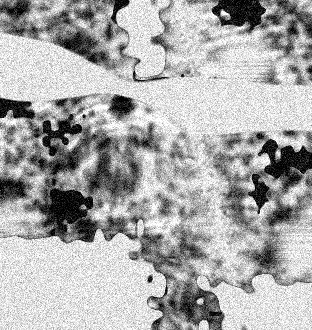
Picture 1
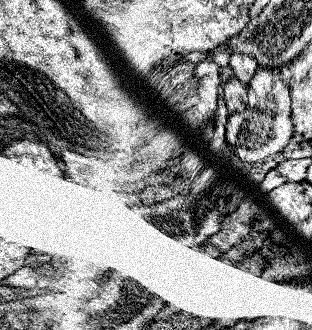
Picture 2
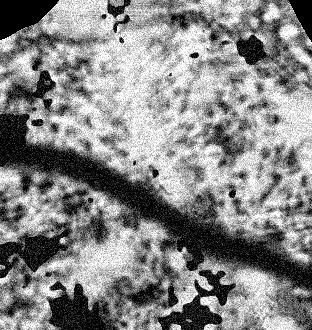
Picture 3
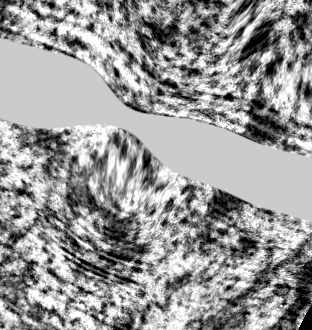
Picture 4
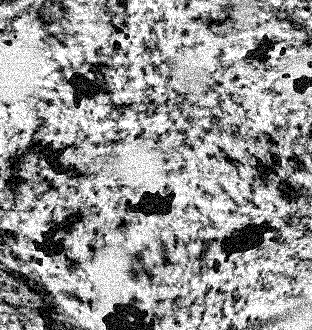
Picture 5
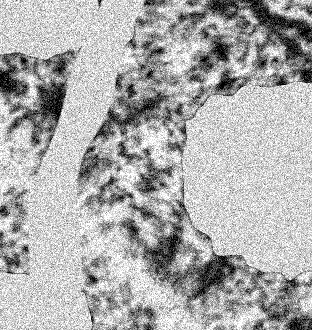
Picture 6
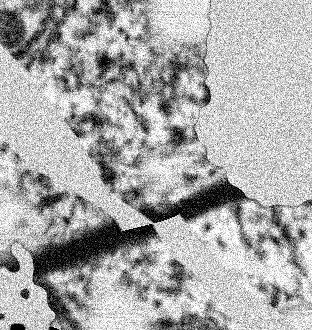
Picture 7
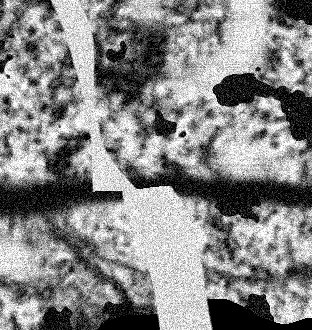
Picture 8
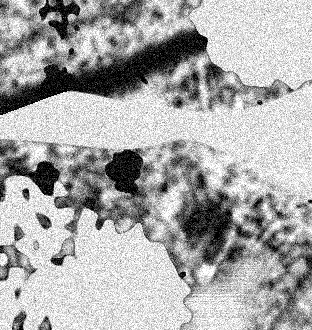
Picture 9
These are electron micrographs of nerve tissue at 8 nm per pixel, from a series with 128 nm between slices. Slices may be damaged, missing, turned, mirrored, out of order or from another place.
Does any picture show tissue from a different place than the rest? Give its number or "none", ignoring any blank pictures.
2

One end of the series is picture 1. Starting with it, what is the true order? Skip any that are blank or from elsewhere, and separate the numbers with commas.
1, 5, 7, 8, 3, 9, 6, 4

